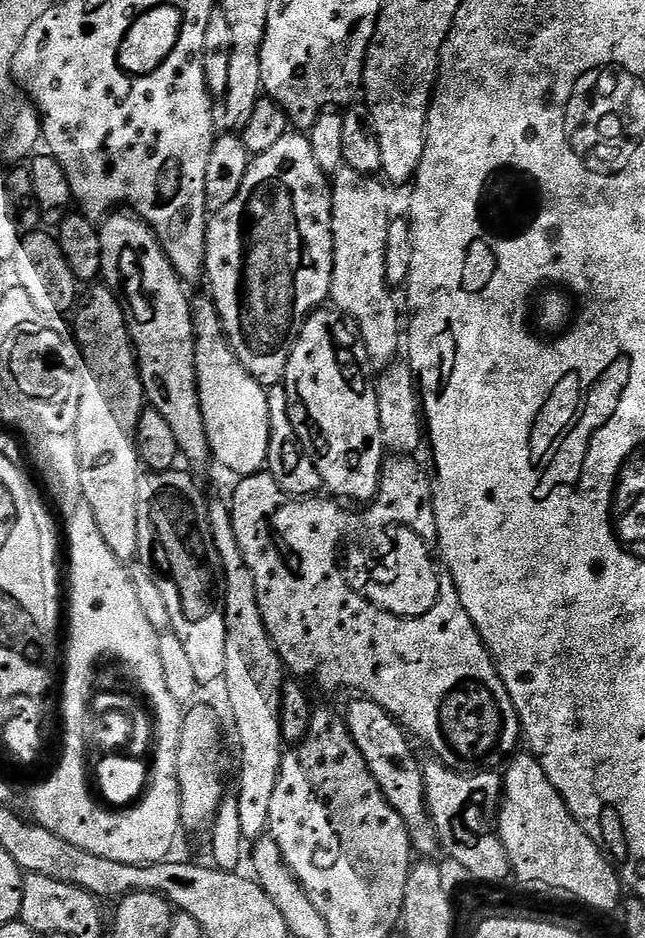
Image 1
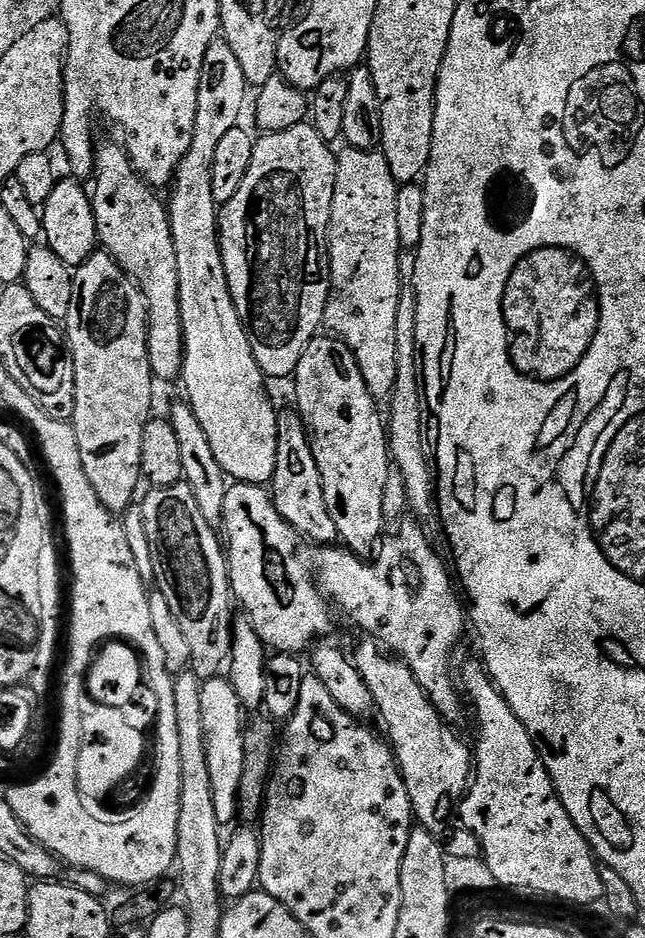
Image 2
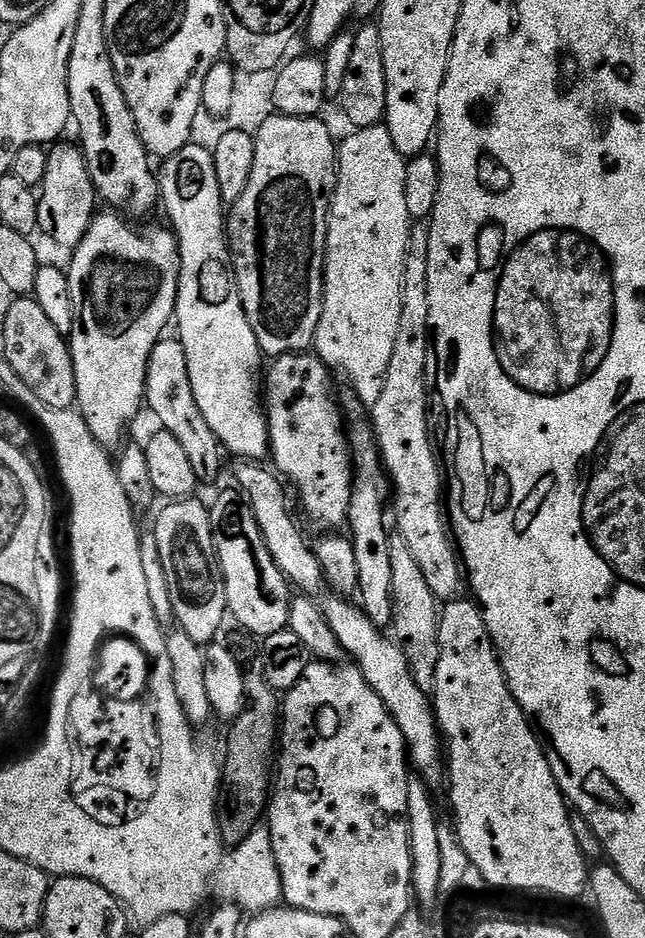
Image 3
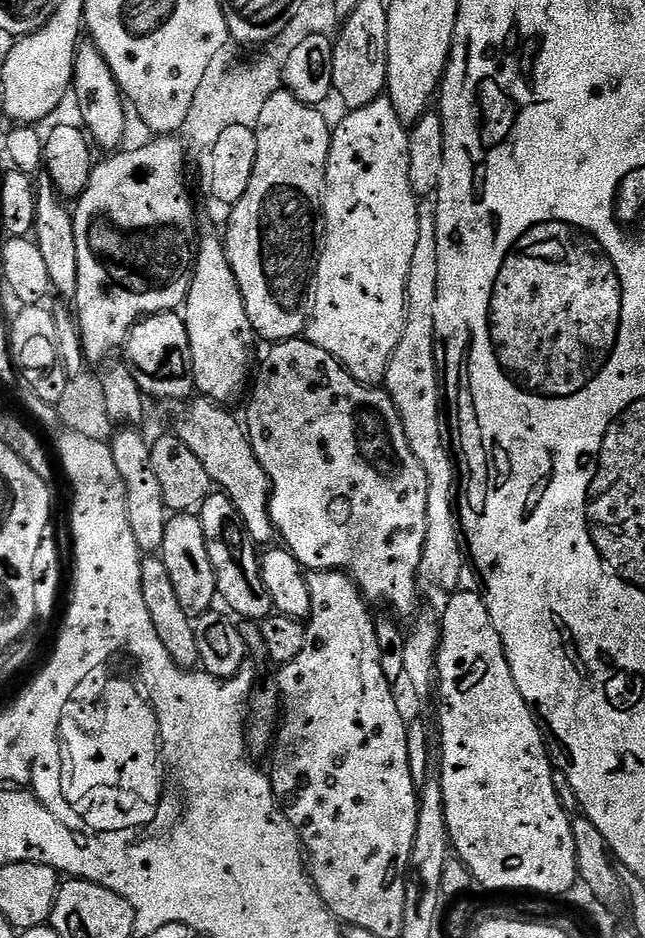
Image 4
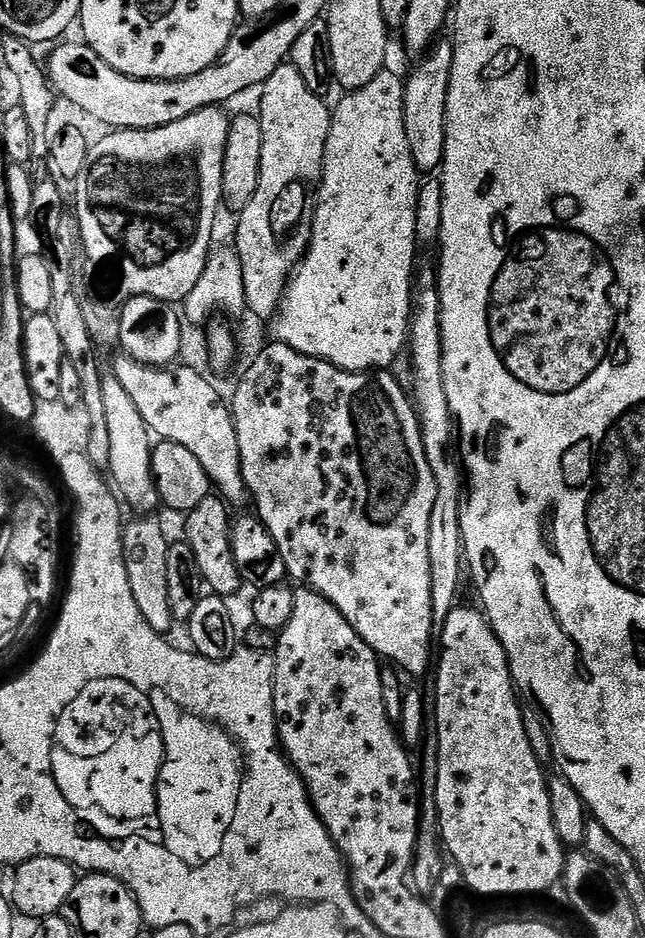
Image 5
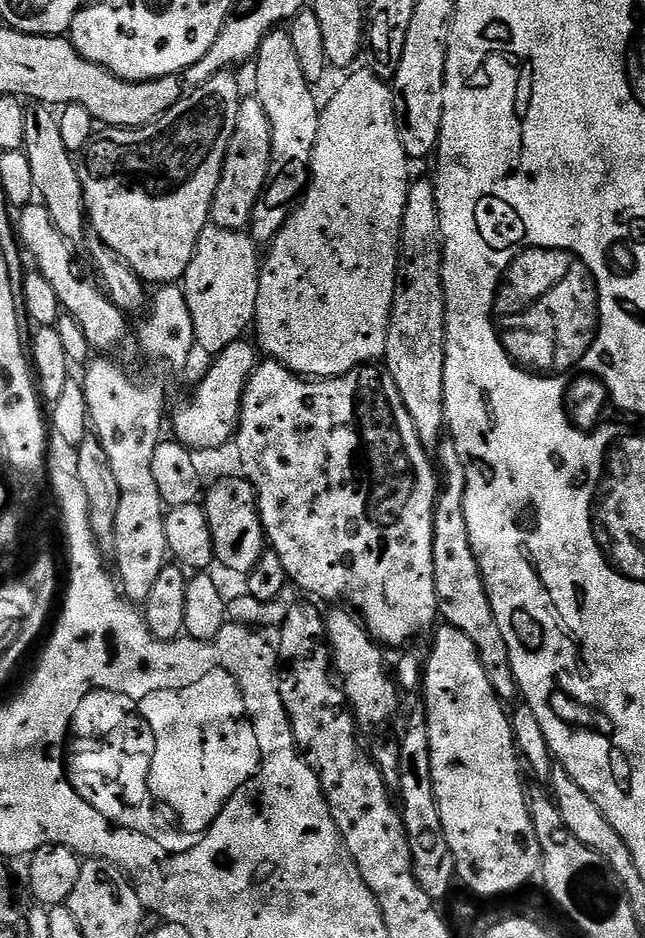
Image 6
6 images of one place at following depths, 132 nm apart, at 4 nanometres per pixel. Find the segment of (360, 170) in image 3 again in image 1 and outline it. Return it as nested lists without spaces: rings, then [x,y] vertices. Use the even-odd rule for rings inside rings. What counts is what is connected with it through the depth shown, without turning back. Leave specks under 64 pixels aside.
[[[347,166],[335,173],[331,185],[332,241],[336,247],[336,265],[332,271],[330,300],[336,303],[333,305],[339,311],[360,325],[373,369],[383,370],[397,359],[396,351],[402,348],[400,312],[396,309],[393,289],[386,278],[386,234],[394,218],[394,212],[388,205],[389,189],[383,179],[367,176]]]

